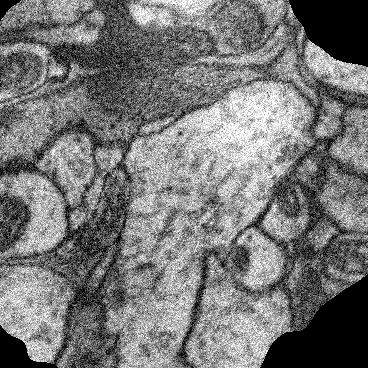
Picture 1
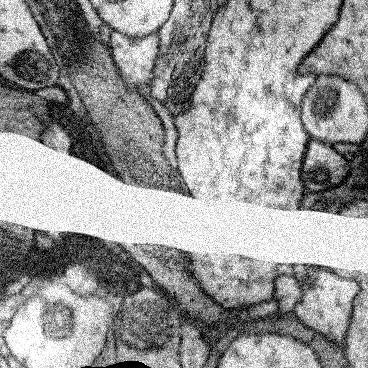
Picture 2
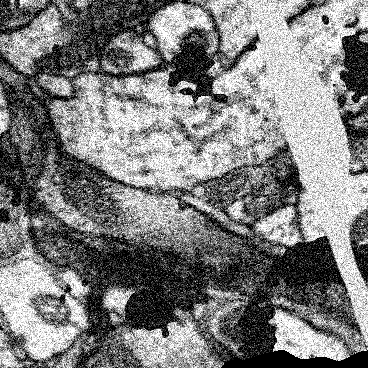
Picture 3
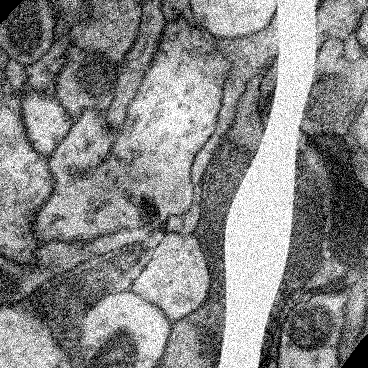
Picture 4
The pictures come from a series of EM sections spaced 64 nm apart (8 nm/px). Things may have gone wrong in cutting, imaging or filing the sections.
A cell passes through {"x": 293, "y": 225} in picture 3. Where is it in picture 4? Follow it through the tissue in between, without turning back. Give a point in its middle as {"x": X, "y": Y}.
{"x": 177, "y": 274}

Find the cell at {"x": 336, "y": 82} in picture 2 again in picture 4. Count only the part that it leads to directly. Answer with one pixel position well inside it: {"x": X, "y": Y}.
{"x": 47, "y": 121}

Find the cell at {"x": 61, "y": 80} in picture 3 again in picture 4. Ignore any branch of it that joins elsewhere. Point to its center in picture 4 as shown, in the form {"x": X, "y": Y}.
{"x": 173, "y": 1}

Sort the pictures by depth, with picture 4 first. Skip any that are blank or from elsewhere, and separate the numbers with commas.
4, 1, 2, 3

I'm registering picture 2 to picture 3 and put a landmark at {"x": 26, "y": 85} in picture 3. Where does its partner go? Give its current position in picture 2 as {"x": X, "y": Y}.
{"x": 284, "y": 310}

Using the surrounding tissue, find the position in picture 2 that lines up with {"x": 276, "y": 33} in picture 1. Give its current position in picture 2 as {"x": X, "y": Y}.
{"x": 182, "y": 345}

